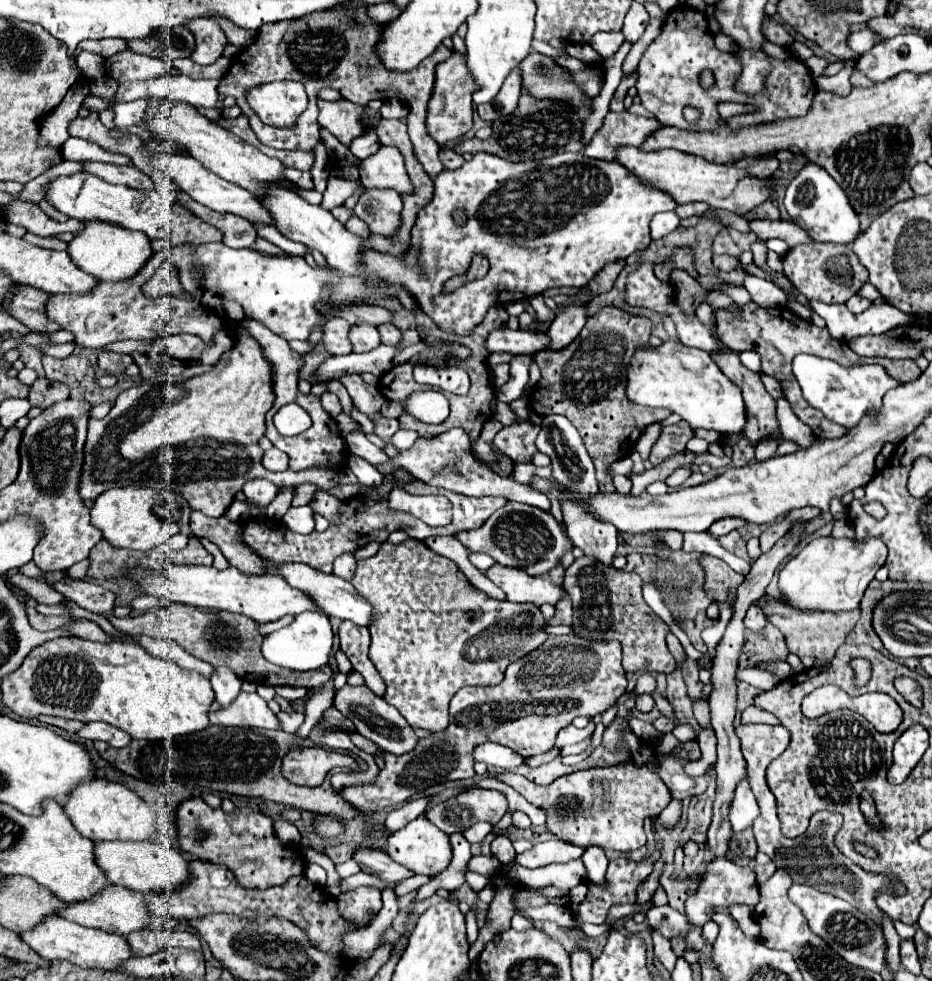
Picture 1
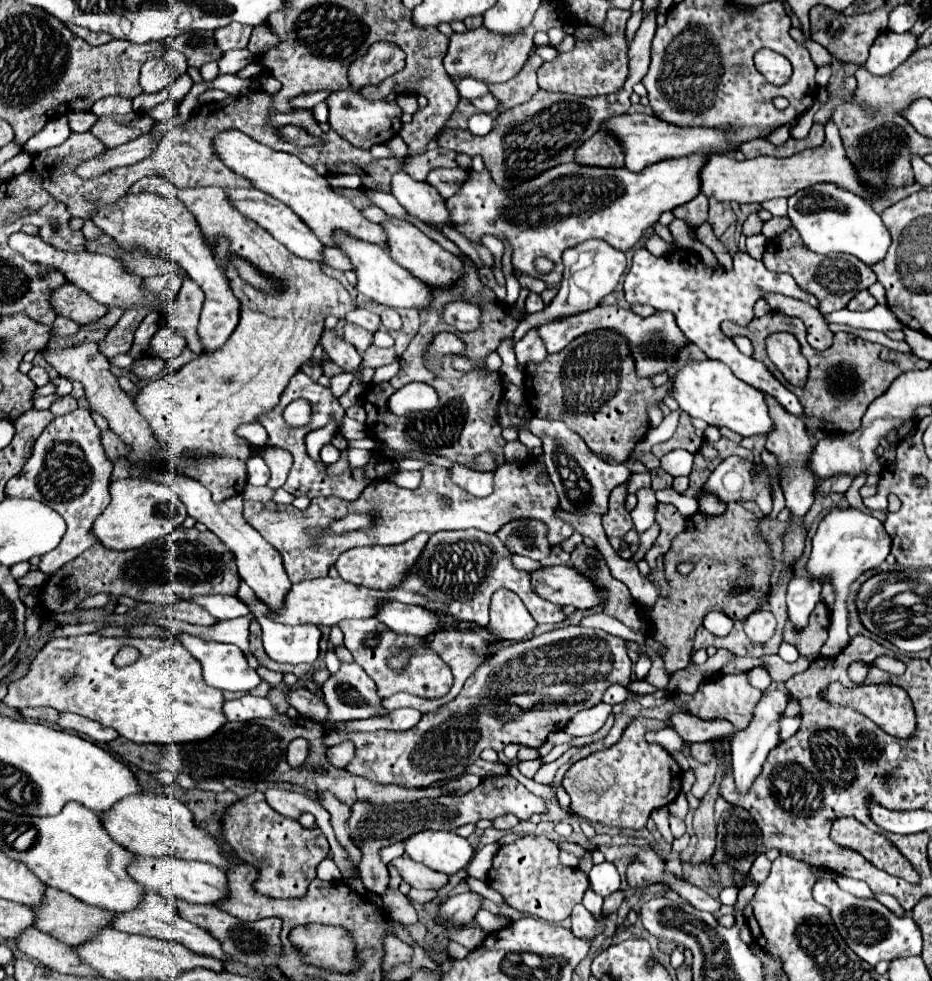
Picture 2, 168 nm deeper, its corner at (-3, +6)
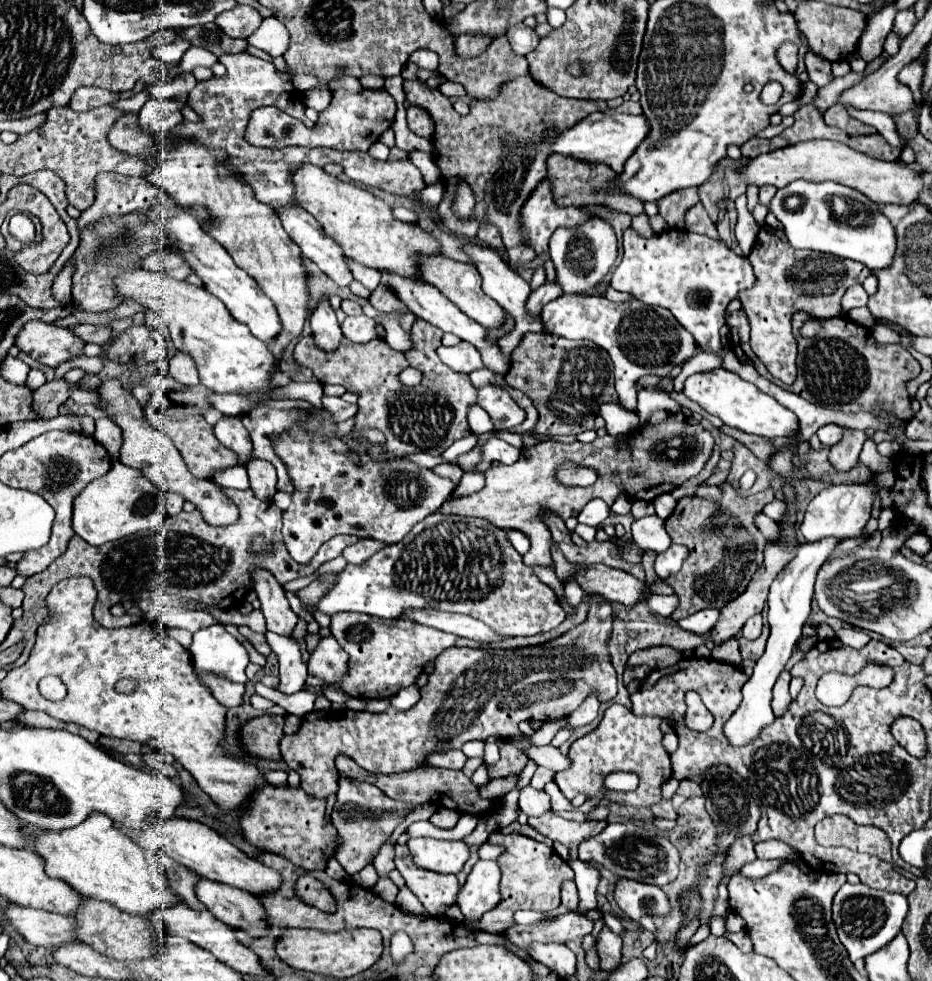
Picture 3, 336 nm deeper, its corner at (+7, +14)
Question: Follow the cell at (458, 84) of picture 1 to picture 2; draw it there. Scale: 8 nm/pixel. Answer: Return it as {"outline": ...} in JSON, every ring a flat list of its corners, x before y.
{"outline":[[542,2,540,8,536,10,532,24,526,28,526,32,518,32,512,36,494,34,494,38,492,38,492,32,488,28,480,26,476,30,452,34,450,48,444,58,444,70,448,72,448,76,452,76,452,82,458,82,462,78,474,78,474,80,482,80,482,82,506,82,506,80,514,78,520,72,522,64,528,60,528,54,534,48,534,34,538,30,548,32,554,26,562,26,562,22,564,22,564,12,550,2]]}

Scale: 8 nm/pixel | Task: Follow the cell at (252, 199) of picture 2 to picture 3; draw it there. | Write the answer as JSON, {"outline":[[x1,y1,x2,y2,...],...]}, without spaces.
{"outline":[[300,206,278,208,278,218,288,236,300,246,302,256,310,258,324,274,328,274,338,286,348,286,352,274,344,264,344,254,334,240,330,240,320,224]]}

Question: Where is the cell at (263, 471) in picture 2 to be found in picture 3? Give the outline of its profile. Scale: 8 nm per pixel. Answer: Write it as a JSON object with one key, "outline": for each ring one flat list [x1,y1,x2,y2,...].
{"outline":[[224,418,214,426,216,438,230,448,236,456,240,464,250,464,254,460,254,456,250,456,250,436,246,432,246,428,242,426,240,418]]}

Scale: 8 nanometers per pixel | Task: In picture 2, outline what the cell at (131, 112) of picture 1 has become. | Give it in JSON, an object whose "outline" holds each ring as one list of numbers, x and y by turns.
{"outline":[[168,50,160,58,146,60,140,70,140,86,144,92,160,92,168,88,178,76,186,74,188,60,178,50]]}

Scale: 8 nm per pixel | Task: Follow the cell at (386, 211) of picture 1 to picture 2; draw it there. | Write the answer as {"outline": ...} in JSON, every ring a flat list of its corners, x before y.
{"outline":[[388,218,386,222,382,222,384,230,388,232,388,246,390,246,390,256,406,270,410,270,416,278,420,278,424,284,432,286,432,288,450,288,454,286,464,270,464,264,458,256,446,252,440,244,436,244,434,240,430,240,426,234,422,234,414,224,406,222,406,220,396,220,396,218]]}

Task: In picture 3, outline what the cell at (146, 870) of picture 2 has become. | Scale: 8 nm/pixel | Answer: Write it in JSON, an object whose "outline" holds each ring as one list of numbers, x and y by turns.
{"outline":[[200,878,194,888,196,898,224,924,244,928,252,938,266,934,266,914,256,896,206,878]]}

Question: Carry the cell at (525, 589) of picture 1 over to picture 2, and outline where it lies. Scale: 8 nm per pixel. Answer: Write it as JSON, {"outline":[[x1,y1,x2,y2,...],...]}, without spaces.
{"outline":[[550,566,532,572,532,588,548,602,562,606,572,604,582,610,600,606,604,602,604,590,570,566]]}

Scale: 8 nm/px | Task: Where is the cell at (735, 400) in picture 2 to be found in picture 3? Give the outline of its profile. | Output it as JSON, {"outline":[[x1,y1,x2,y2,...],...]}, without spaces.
{"outline":[[714,368,708,372,692,374,684,382,684,394,692,402,700,404,700,408,704,408,708,414,718,416,726,426,738,428,748,434,774,438,774,436,790,436,792,432,798,430,798,420,790,410,782,408,774,398,760,392,754,384,738,378,736,374,724,368]]}

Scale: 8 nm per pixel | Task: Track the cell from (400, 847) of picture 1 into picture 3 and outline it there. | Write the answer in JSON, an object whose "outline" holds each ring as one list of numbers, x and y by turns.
{"outline":[[412,838,408,840,408,848,420,868,446,874,458,874,470,856,464,842,448,842,434,838]]}

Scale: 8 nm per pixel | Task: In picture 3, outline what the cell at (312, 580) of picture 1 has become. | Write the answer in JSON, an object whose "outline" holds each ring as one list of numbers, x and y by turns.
{"outline":[[418,608,414,612,404,612,402,620,414,620,418,624,442,630,442,632,450,632,456,636,464,636,464,638,472,638,478,642,494,642,500,640,502,636,496,634,494,630,490,630,484,622,474,620,470,616,464,614,452,614,452,612,436,612,432,608]]}

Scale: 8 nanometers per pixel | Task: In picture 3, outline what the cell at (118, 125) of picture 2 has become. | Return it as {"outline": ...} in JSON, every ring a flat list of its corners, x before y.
{"outline":[[124,112,114,122,114,128,110,128,108,140,116,150,122,152,150,152,150,146,154,144,152,136,138,132,136,112]]}

